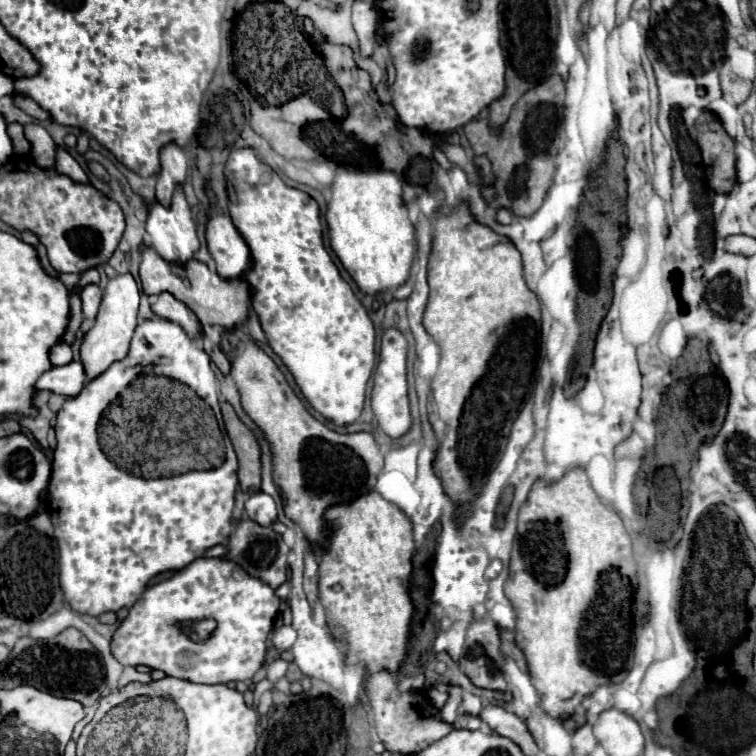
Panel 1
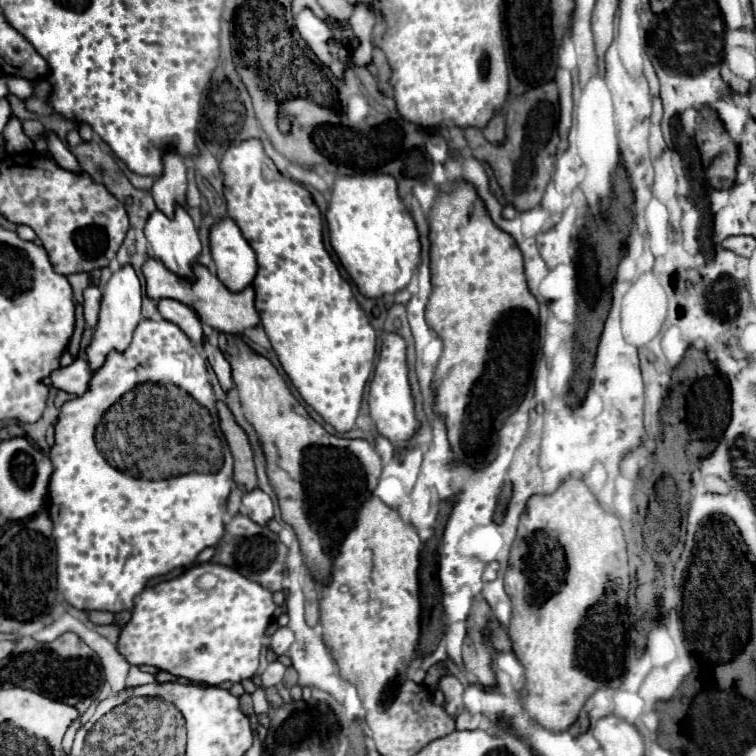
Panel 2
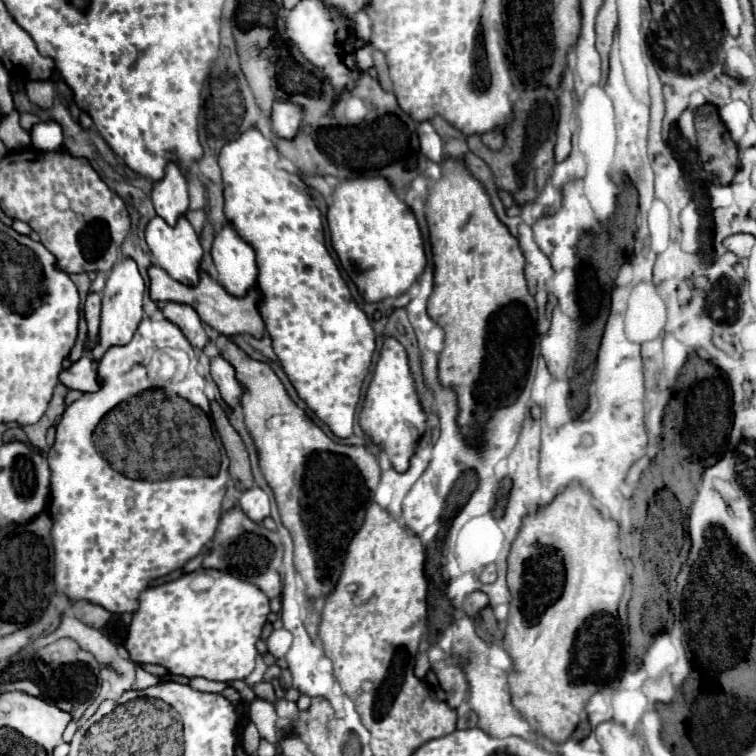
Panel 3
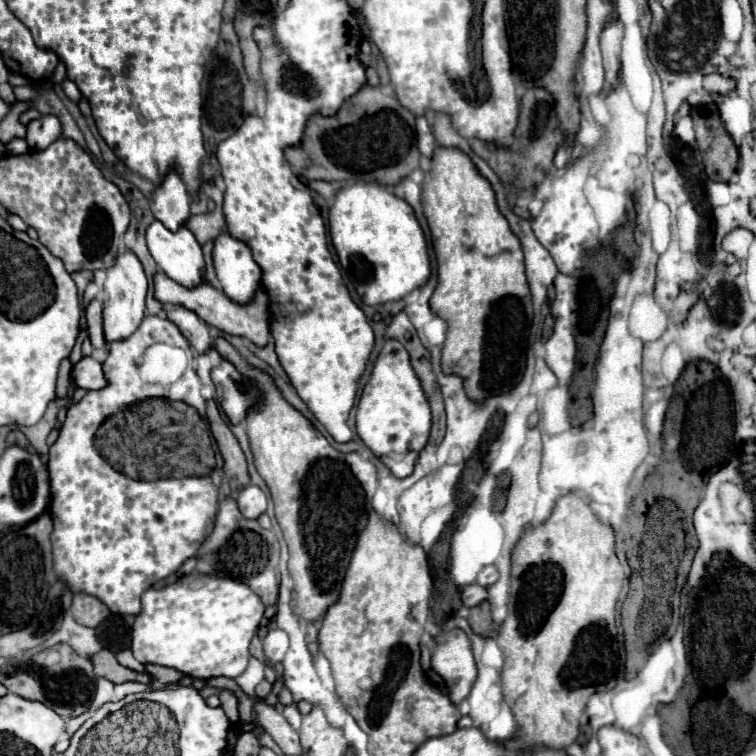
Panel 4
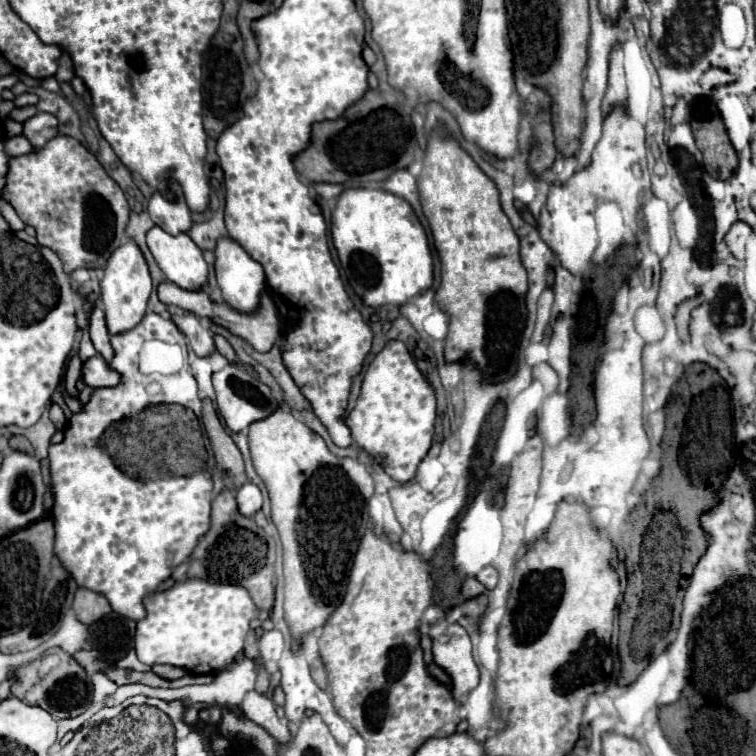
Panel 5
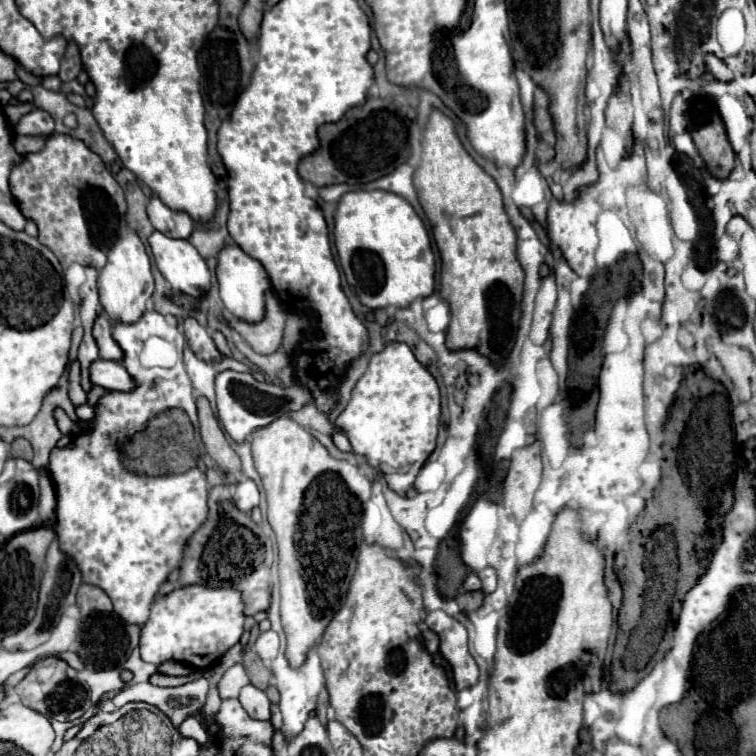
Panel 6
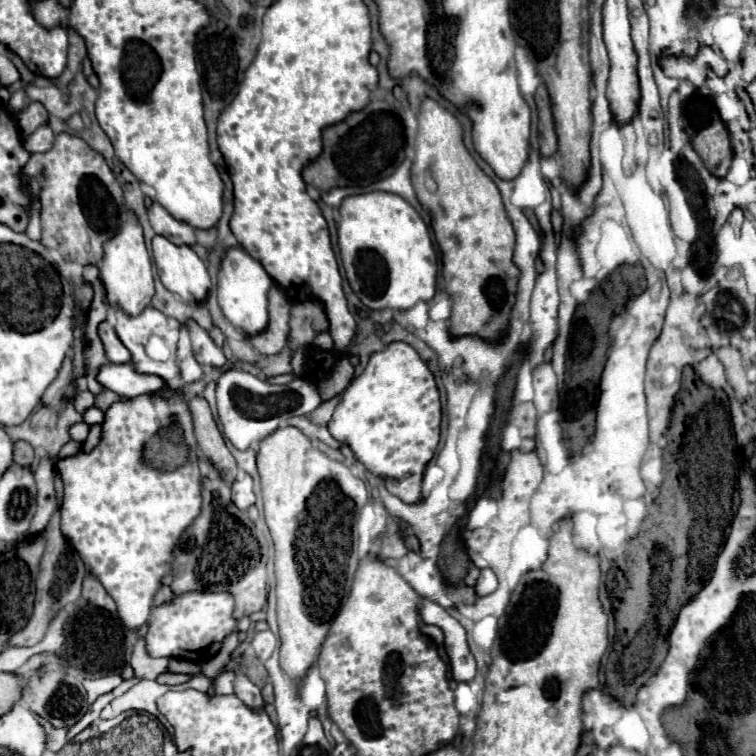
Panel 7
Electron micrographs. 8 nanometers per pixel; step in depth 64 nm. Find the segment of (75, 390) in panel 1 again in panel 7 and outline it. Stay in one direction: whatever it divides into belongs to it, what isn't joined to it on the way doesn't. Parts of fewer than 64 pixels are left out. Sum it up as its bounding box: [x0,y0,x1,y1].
[98,364,166,398]

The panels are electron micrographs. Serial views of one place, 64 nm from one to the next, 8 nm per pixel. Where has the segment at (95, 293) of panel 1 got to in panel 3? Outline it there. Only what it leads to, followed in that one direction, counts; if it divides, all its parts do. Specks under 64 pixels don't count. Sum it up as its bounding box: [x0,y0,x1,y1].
[84,294,100,342]

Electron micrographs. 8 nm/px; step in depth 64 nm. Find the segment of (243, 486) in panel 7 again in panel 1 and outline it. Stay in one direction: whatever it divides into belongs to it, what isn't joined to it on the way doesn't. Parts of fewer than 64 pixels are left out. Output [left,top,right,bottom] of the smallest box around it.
[244,492,276,526]

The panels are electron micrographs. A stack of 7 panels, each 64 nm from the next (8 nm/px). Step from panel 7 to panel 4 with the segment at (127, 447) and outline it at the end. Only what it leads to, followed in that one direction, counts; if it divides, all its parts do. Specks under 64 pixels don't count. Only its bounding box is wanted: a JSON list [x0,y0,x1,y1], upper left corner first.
[50,316,224,616]

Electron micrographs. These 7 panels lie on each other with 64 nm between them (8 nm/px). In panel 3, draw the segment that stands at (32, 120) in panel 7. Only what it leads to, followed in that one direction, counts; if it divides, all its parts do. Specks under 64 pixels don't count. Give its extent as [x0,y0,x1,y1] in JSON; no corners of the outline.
[30,120,62,152]

